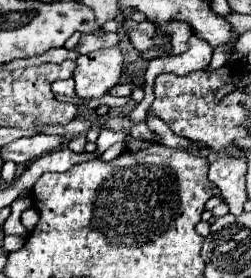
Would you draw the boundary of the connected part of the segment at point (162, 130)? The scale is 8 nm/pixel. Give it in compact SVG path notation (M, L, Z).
M148 116L146 122L148 122L150 130L154 130L154 132L162 138L162 144L166 144L166 146L170 146L170 148L184 148L184 150L192 148L192 142L190 142L190 140L176 136L176 134L174 134L174 132L172 132L160 118L156 118L156 116Z

